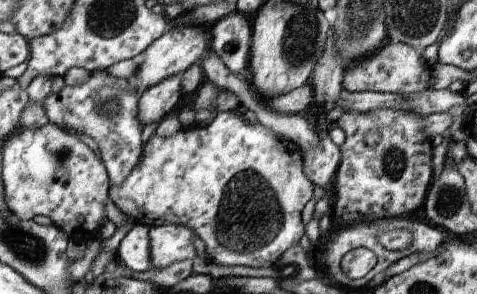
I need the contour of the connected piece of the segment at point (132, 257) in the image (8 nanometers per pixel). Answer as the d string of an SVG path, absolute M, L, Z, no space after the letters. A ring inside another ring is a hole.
M134 224L121 240L116 260L125 267L140 272L151 268L150 227Z

